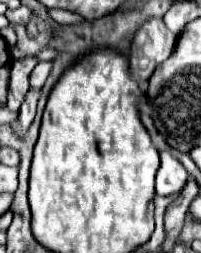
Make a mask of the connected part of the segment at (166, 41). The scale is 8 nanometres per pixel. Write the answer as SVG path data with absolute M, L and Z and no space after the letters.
M149 18L139 26L133 36L129 66L139 78L149 80L157 64L165 62L173 54L173 48L175 34L167 30L161 18Z

